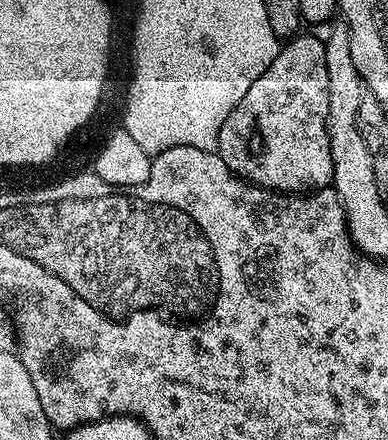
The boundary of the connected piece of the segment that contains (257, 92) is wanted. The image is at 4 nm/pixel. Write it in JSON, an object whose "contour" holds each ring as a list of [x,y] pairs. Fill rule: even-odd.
{"contour":[[[307,33],[297,35],[295,39],[285,42],[281,46],[279,53],[274,57],[274,61],[266,69],[266,73],[262,73],[262,77],[258,77],[254,81],[254,85],[250,85],[250,89],[246,89],[246,97],[242,97],[242,101],[238,101],[238,105],[230,113],[230,117],[220,130],[218,153],[224,158],[231,171],[235,171],[237,175],[261,187],[267,187],[281,193],[304,193],[309,189],[319,189],[331,184],[332,153],[330,151],[330,141],[328,140],[328,74],[326,73],[324,45],[325,40],[321,36],[319,39],[318,36],[307,35]]]}

